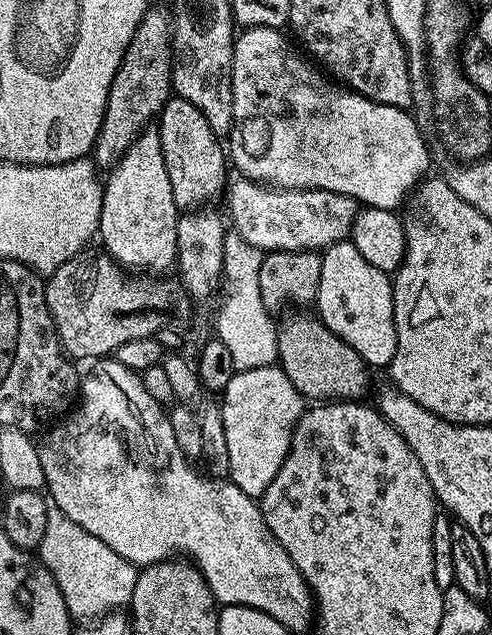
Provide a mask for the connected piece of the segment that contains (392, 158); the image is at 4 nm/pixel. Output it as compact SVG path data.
M247 27L235 38L231 64L233 132L229 137L230 164L234 168L236 165L242 176L272 187L324 189L349 195L363 207L398 210L411 196L412 189L428 176L427 168L431 165L431 153L419 130L420 122L408 110L377 103L336 83L320 72L294 44L291 46L283 35L280 30L269 27Z

